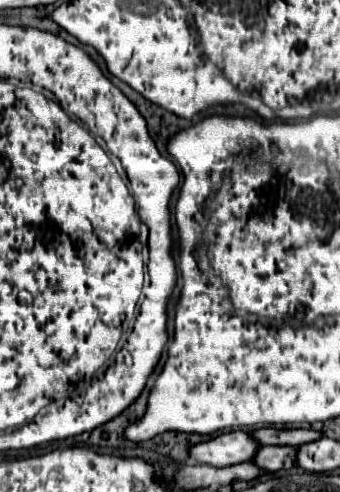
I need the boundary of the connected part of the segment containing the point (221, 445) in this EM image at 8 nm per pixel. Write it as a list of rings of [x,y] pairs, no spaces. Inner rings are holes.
[[[230,431],[218,435],[216,439],[198,443],[190,449],[190,457],[196,463],[206,463],[212,467],[230,467],[244,461],[252,461],[260,443],[252,439],[246,431]]]

